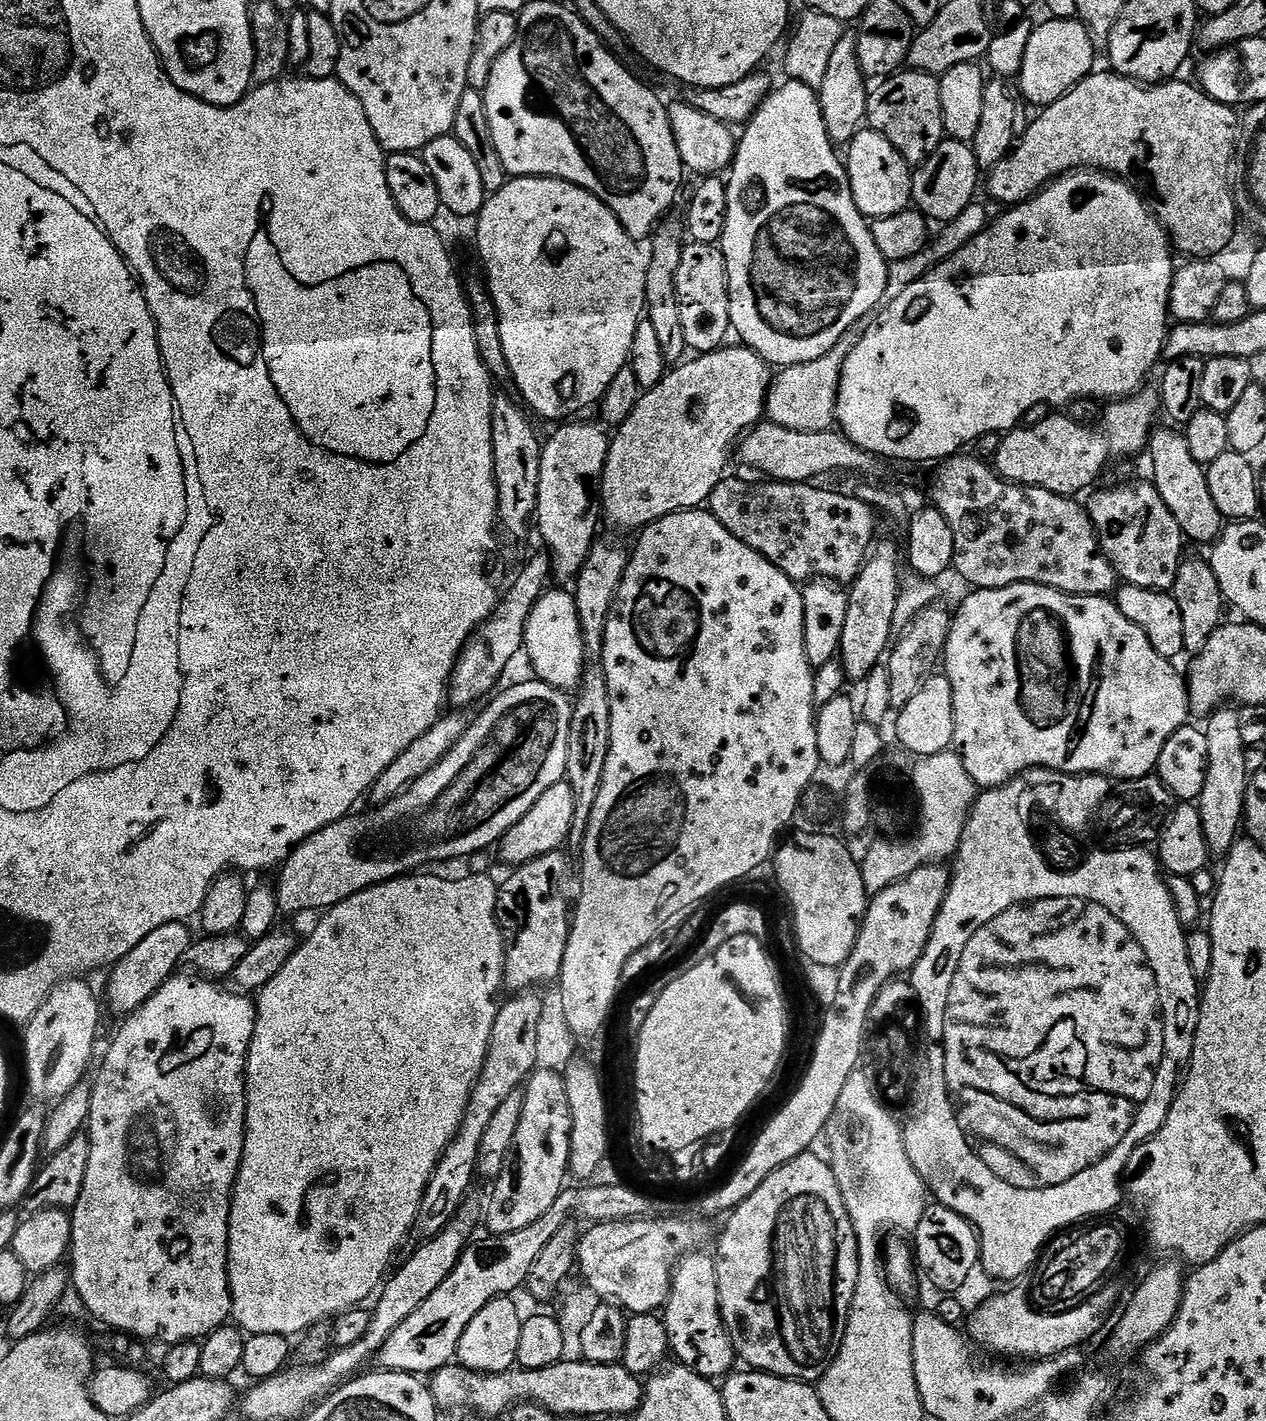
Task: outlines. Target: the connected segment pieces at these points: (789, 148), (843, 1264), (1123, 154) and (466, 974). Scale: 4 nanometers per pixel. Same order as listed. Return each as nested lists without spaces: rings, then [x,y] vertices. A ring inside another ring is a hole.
[[[788,78],[784,82],[781,88],[780,85],[773,87],[768,97],[760,104],[760,108],[743,125],[744,133],[739,133],[736,157],[732,159],[731,169],[726,176],[728,186],[726,230],[718,245],[726,258],[731,331],[735,335],[736,332],[740,335],[739,343],[743,347],[753,348],[769,366],[775,366],[777,369],[789,368],[802,362],[814,362],[814,358],[822,358],[844,337],[846,330],[871,317],[884,300],[889,266],[889,261],[882,258],[882,250],[878,250],[878,245],[874,243],[874,234],[869,221],[854,202],[845,161],[841,153],[840,156],[836,153],[839,152],[837,145],[833,144],[832,139],[826,134],[826,122],[822,118],[822,106],[817,91],[800,81]]]
[[[815,1151],[803,1152],[798,1158],[786,1162],[742,1206],[735,1208],[727,1217],[728,1225],[724,1228],[724,1233],[720,1236],[720,1245],[715,1252],[716,1261],[716,1285],[718,1286],[718,1298],[720,1299],[720,1316],[724,1319],[724,1330],[732,1340],[732,1345],[736,1347],[737,1357],[744,1360],[749,1369],[757,1372],[768,1372],[772,1376],[781,1376],[787,1380],[803,1380],[805,1382],[819,1381],[820,1377],[830,1370],[834,1358],[840,1353],[842,1338],[846,1334],[848,1325],[848,1315],[852,1309],[852,1299],[854,1290],[858,1286],[858,1242],[856,1241],[856,1231],[852,1225],[852,1219],[848,1213],[848,1207],[844,1205],[844,1195],[838,1186],[838,1178],[834,1174],[831,1163],[820,1156],[815,1156]]]
[[[1111,70],[1093,71],[1078,86],[1074,86],[1065,96],[1058,98],[1058,102],[1047,105],[1043,110],[1031,117],[1027,130],[1021,134],[1020,139],[1016,141],[1015,148],[1009,152],[1002,162],[995,164],[987,173],[986,188],[988,192],[997,200],[1000,206],[1011,206],[1021,204],[1035,196],[1040,189],[1046,187],[1051,180],[1058,176],[1064,176],[1077,168],[1095,168],[1102,172],[1111,172],[1113,176],[1121,178],[1131,177],[1131,172],[1145,172],[1148,180],[1152,183],[1152,192],[1156,195],[1156,204],[1154,200],[1154,211],[1156,217],[1164,223],[1164,229],[1168,231],[1168,238],[1172,241],[1172,247],[1177,253],[1185,252],[1188,258],[1216,258],[1232,244],[1232,239],[1236,236],[1236,216],[1238,220],[1238,200],[1232,197],[1232,155],[1238,152],[1238,112],[1231,104],[1223,104],[1214,98],[1210,98],[1204,93],[1203,88],[1195,83],[1187,84],[1181,78],[1165,80],[1159,84],[1141,84],[1138,80],[1127,80],[1124,76],[1118,76]]]
[[[424,874],[398,876],[384,884],[375,884],[327,909],[319,917],[320,925],[309,934],[308,941],[305,944],[303,941],[286,966],[266,982],[255,1001],[254,1038],[244,1071],[248,1081],[244,1153],[236,1185],[232,1188],[228,1223],[231,1319],[235,1327],[248,1336],[282,1334],[296,1338],[299,1332],[307,1333],[315,1324],[323,1324],[351,1308],[361,1307],[364,1299],[385,1283],[396,1251],[403,1246],[412,1227],[417,1227],[424,1191],[444,1151],[462,1126],[470,1094],[482,1074],[494,1018],[500,1013],[500,992],[504,988],[504,934],[496,917],[498,884],[488,876],[443,880],[440,876],[420,875]]]

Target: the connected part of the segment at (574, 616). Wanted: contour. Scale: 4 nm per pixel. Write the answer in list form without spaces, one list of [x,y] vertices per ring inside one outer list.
[[[545,591],[544,595],[536,599],[536,604],[530,610],[526,622],[524,648],[528,660],[532,663],[535,679],[549,684],[559,692],[569,694],[579,689],[584,679],[586,667],[586,653],[582,626],[578,620],[578,606],[575,595],[568,592]]]

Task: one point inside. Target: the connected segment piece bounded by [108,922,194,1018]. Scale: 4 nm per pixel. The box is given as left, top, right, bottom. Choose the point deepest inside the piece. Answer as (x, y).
(135, 979)

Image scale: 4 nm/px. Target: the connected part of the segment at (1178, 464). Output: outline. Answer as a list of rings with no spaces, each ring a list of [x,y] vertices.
[[[1172,426],[1167,427],[1157,427],[1152,433],[1150,453],[1152,452],[1152,460],[1156,465],[1152,468],[1151,479],[1162,494],[1162,502],[1166,502],[1170,514],[1174,514],[1185,537],[1191,543],[1193,540],[1196,544],[1211,546],[1220,537],[1226,519],[1219,512],[1210,492],[1205,465],[1199,464],[1194,454],[1190,454],[1190,442],[1185,438],[1183,431]]]

